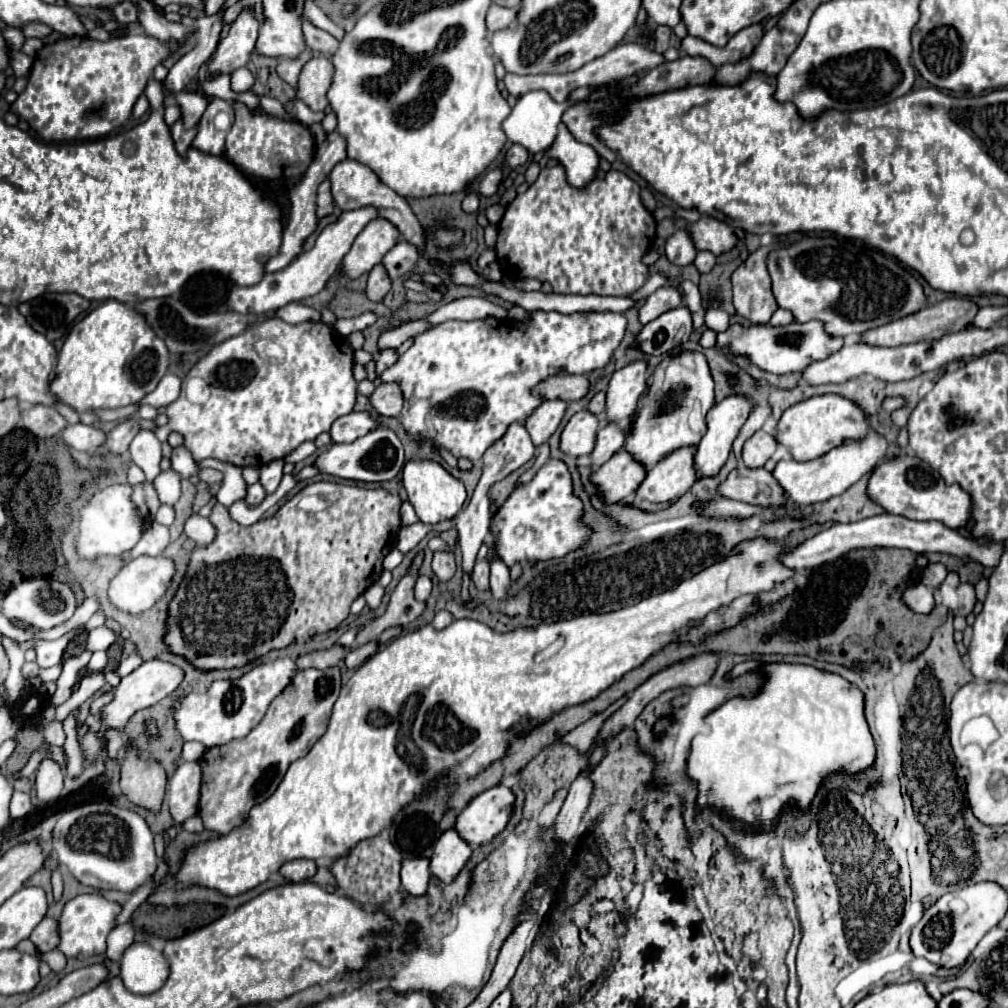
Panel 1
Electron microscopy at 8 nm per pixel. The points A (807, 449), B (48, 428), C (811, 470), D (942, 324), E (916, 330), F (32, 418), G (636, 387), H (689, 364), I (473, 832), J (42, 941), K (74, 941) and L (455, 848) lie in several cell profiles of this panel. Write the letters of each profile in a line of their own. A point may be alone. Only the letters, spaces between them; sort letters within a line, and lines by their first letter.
A
B F
C
D E
G
H
I
J
K
L

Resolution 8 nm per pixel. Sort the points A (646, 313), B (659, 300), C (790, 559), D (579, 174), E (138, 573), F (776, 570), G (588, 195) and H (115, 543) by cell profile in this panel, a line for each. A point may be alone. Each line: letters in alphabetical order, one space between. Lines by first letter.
A B
C
D
E
F
G
H

